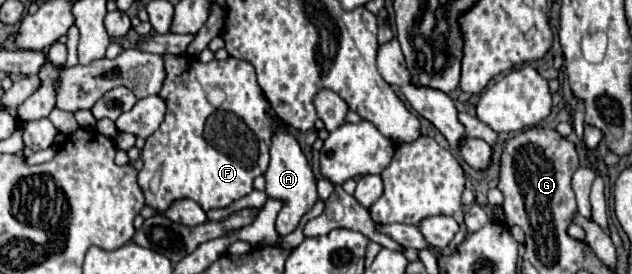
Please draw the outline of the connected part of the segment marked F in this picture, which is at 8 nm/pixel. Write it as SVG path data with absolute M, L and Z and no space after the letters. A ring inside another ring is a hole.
M164 56L166 62L166 80L160 96L166 100L166 116L160 128L146 138L146 144L140 152L144 168L138 172L138 184L144 192L146 206L164 214L172 202L190 198L198 202L204 210L226 208L234 200L250 194L252 180L266 172L270 162L270 144L272 144L272 116L268 112L268 100L262 88L256 82L256 70L250 62L238 58L212 60L202 64L196 58L188 56ZM160 170L160 188L156 194L148 192L148 182Z

